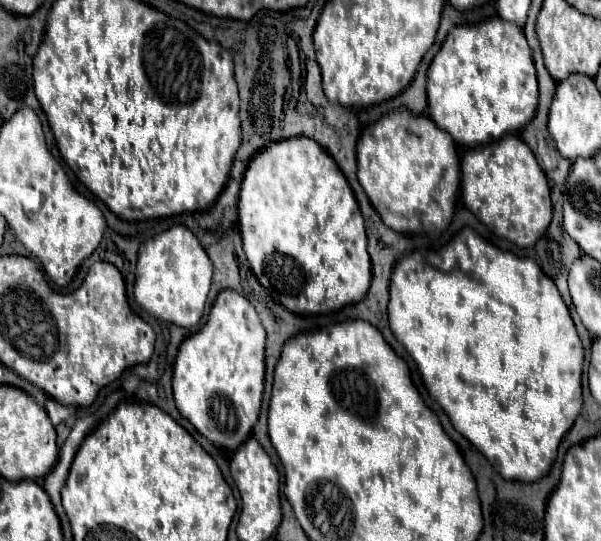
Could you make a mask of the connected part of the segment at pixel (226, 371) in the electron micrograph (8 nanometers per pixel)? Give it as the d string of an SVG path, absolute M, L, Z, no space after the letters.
M222 290L208 322L186 338L174 362L174 400L184 418L214 446L236 450L258 422L264 390L264 326L252 304L234 290Z

